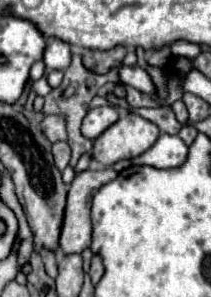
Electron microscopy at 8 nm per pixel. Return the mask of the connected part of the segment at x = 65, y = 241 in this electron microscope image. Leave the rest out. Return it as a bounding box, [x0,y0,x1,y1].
[60,168,118,254]

